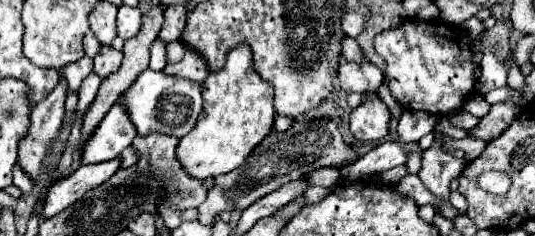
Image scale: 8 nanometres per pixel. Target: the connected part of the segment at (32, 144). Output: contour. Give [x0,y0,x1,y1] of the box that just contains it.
[19,76,67,178]

